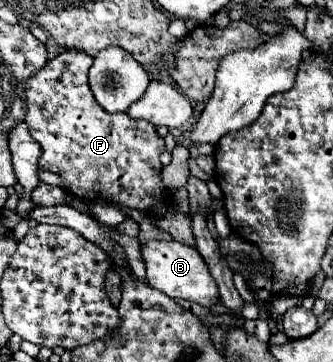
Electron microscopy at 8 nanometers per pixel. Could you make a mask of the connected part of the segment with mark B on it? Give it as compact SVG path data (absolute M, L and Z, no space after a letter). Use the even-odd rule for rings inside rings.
M147 241L141 245L141 257L147 269L147 281L151 287L167 293L171 299L187 299L197 301L205 307L211 307L217 303L217 283L211 277L203 257L195 247L187 247L179 241Z

